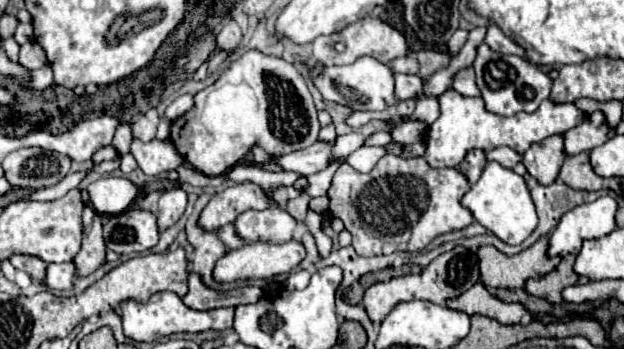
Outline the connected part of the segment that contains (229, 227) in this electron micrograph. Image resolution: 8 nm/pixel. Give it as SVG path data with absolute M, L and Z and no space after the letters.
M232 223L222 225L216 233L218 233L220 241L222 241L226 247L230 247L230 249L240 249L240 247L244 245L244 241L236 235L236 231L234 231L234 225L232 225Z

